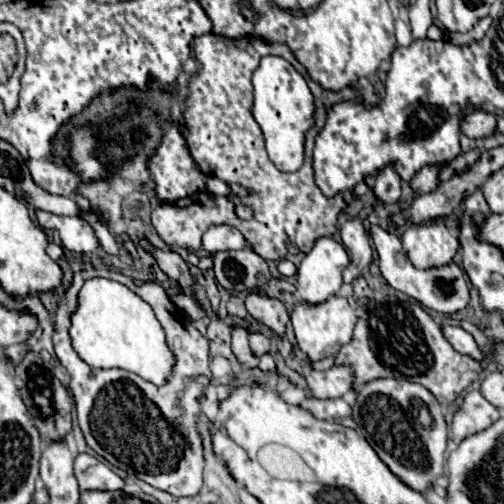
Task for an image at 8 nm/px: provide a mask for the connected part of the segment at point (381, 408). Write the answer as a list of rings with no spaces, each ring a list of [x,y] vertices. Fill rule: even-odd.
[[[402,379],[368,381],[356,393],[352,419],[358,423],[356,431],[372,445],[378,457],[412,489],[424,491],[432,485],[434,477],[444,473],[444,449],[448,441],[448,429],[436,397],[426,387]],[[416,401],[422,405],[414,407]],[[422,407],[430,413],[430,425],[420,423]]]

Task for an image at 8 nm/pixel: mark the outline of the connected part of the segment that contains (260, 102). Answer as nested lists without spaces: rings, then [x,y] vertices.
[[[266,55],[260,59],[252,75],[254,85],[254,105],[252,115],[262,127],[266,139],[266,151],[272,163],[280,171],[296,171],[304,161],[304,139],[306,133],[314,127],[314,95],[306,79],[282,57]]]

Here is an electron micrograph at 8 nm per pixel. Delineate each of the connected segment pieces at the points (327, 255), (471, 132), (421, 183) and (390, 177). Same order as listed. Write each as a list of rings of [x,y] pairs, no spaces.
[[[330,237],[318,239],[298,267],[298,297],[306,303],[326,301],[340,289],[342,271],[348,263],[348,253],[338,241]]]
[[[476,109],[472,115],[464,117],[462,121],[462,133],[472,139],[490,137],[494,131],[496,131],[496,115],[486,113],[482,109]]]
[[[432,165],[424,167],[424,169],[410,181],[412,189],[414,189],[416,193],[430,193],[432,189],[436,189],[436,187],[440,185],[440,181],[438,181],[438,171],[440,171],[440,169],[436,169],[436,167],[432,167]]]
[[[386,165],[378,177],[376,177],[376,185],[374,185],[374,193],[380,201],[384,203],[394,203],[400,199],[400,185],[402,179],[396,173],[396,169],[392,165]]]

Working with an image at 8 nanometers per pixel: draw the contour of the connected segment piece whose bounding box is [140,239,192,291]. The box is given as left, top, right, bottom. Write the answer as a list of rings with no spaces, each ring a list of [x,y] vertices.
[[[140,239],[140,245],[144,247],[144,251],[148,251],[148,253],[156,259],[158,267],[160,267],[170,279],[174,279],[174,281],[180,283],[182,291],[188,291],[188,287],[192,285],[192,275],[190,275],[190,269],[188,269],[188,265],[186,265],[186,261],[184,261],[178,253],[174,253],[174,251],[164,251],[164,249],[156,249],[156,247],[150,245],[148,239]]]

